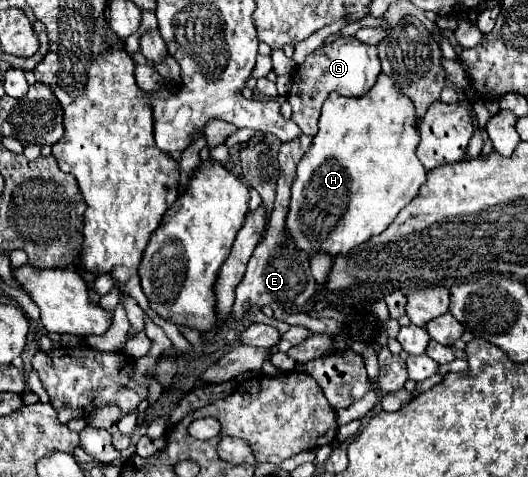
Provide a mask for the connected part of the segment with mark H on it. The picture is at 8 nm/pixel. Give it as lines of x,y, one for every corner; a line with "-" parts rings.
379,76
375,86
359,98
345,98
333,92
323,104
319,132
297,164
297,176
291,184
291,204
285,232
295,242
297,250
303,250
309,258
315,252
325,252
335,258
349,254
371,236
381,234
395,220
395,216
419,194
419,188
427,178
423,164
415,156
417,144
419,132
415,106
387,76

